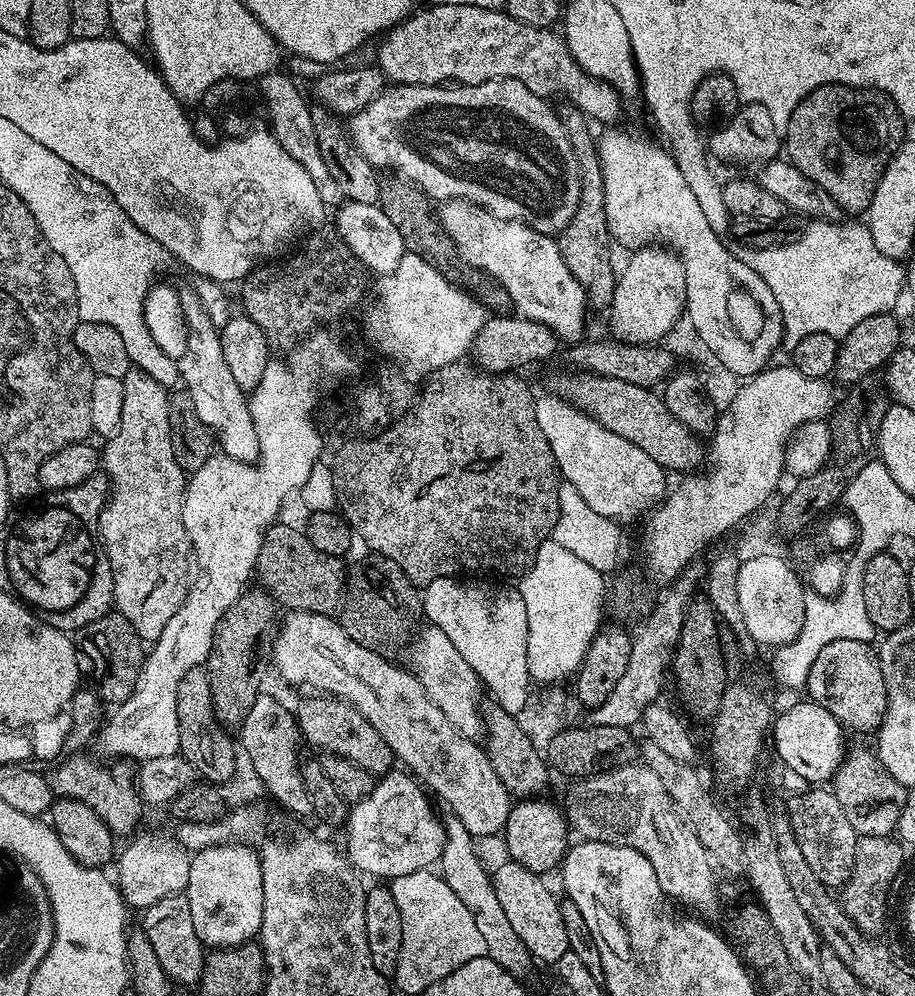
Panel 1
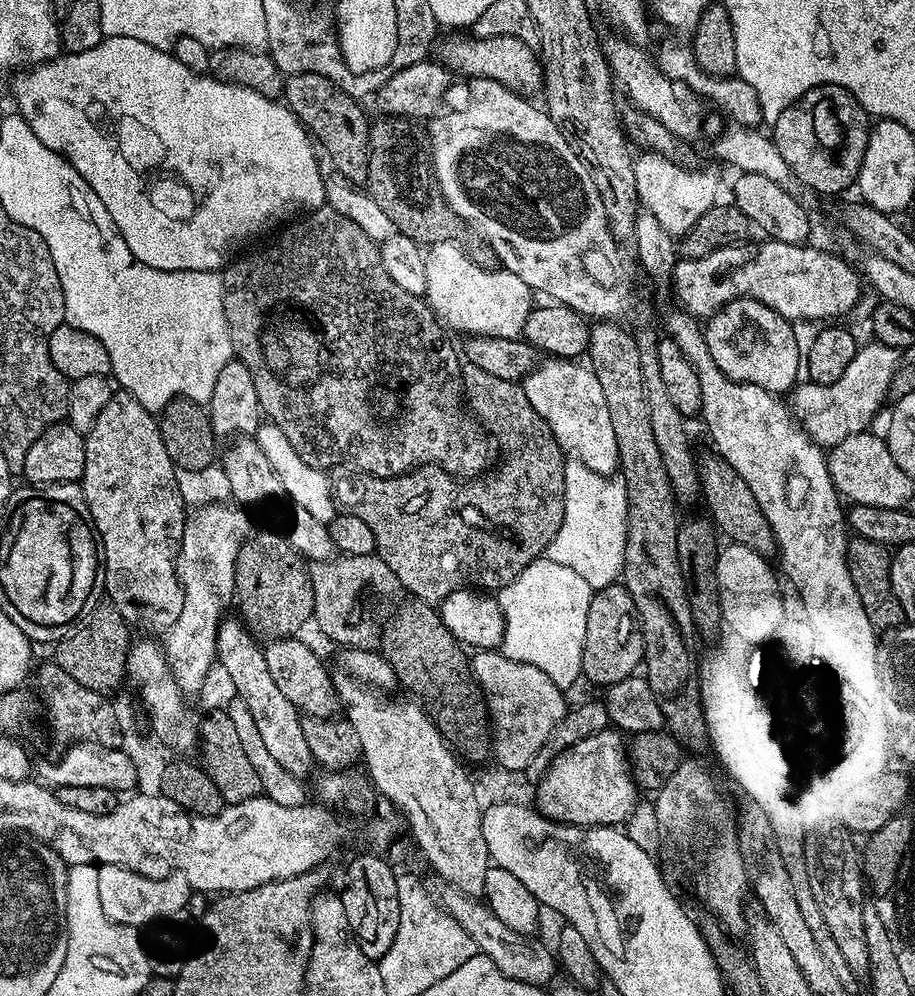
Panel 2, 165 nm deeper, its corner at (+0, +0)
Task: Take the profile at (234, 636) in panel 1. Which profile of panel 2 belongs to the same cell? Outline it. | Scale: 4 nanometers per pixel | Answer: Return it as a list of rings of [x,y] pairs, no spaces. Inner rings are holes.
[[[276,530],[253,531],[238,550],[234,573],[234,592],[240,595],[239,619],[253,636],[264,642],[292,638],[304,623],[313,619],[314,586],[310,582],[309,565],[304,556],[296,552],[284,535]]]

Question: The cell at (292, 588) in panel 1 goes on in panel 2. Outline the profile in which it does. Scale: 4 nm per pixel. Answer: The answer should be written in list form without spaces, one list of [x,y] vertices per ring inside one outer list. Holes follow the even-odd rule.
[[[337,555],[329,560],[317,560],[308,569],[310,582],[314,586],[314,624],[324,636],[345,649],[361,648],[373,651],[378,644],[378,628],[372,624],[360,624],[368,608],[368,595],[392,596],[401,591],[398,578],[380,556]]]

